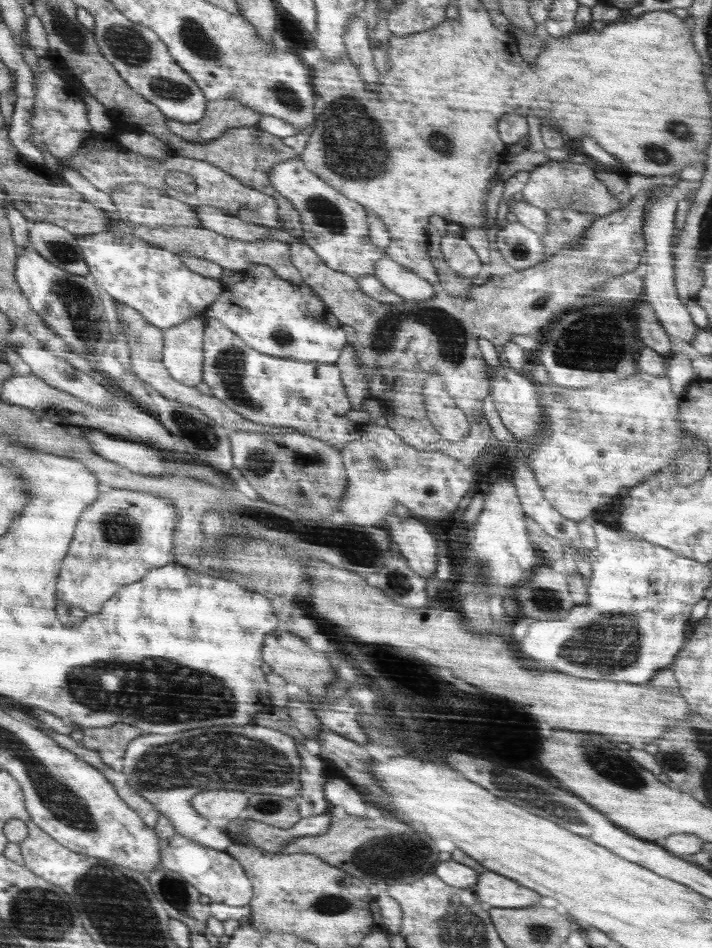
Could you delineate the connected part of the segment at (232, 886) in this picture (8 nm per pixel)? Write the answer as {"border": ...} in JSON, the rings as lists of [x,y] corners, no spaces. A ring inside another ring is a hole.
{"border":[[[177,832],[172,838],[161,838],[163,842],[163,865],[161,869],[179,872],[201,894],[212,900],[207,904],[209,914],[218,920],[250,919],[251,898],[254,896],[250,876],[243,869],[239,859],[232,858],[226,851],[202,846],[199,842],[188,840]]]}

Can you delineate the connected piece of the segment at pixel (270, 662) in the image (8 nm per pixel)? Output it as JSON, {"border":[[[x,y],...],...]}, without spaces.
{"border":[[[275,630],[272,634],[267,634],[262,652],[264,663],[266,663],[272,673],[284,678],[286,683],[293,683],[302,689],[306,689],[310,696],[326,698],[327,685],[336,682],[336,672],[330,665],[330,657],[326,652],[316,652],[309,647],[303,638],[289,633],[288,631]]]}

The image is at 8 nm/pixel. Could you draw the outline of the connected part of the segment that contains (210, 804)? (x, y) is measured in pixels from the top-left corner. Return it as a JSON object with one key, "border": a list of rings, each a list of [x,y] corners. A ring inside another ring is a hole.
{"border":[[[214,790],[196,794],[191,804],[212,825],[221,827],[228,821],[239,820],[249,800],[248,794],[240,790]]]}

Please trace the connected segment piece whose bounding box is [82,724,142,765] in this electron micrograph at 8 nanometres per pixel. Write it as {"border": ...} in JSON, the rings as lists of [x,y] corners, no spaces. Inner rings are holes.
{"border":[[[110,726],[110,728],[82,728],[84,736],[82,738],[82,746],[86,742],[86,748],[90,748],[100,755],[100,758],[108,765],[112,765],[118,758],[124,756],[124,750],[128,746],[128,742],[132,742],[134,738],[138,738],[142,732],[138,728],[132,726]]]}

